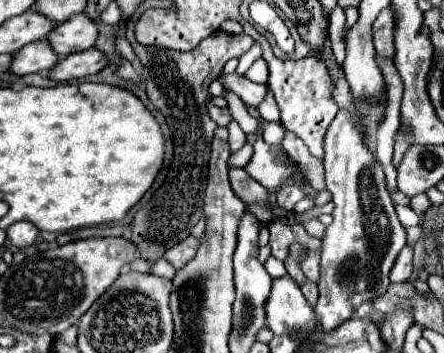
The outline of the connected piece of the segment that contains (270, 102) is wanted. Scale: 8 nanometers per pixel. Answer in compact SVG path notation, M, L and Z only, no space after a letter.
M270 89L268 90L266 98L260 103L258 108L261 117L267 119L267 121L280 122L280 111Z

